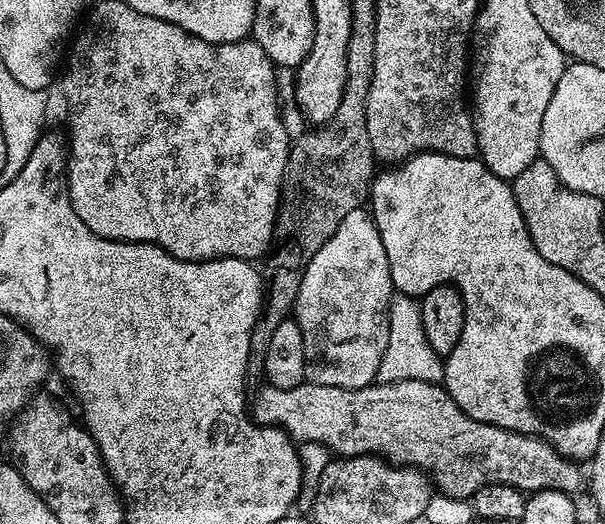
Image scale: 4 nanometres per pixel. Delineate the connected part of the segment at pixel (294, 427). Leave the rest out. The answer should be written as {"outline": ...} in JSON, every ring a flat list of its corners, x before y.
{"outline":[[406,380,405,382,389,382,388,384,380,384,378,382,367,384,364,388,338,388,337,386,321,386,304,382,293,386,289,390,281,390,280,388,272,388,263,386,263,389,255,396,255,412,253,408,253,419,257,424,270,424,277,428,282,428,292,440,308,444,309,442,317,442,321,446,327,448,328,453,334,454,336,457,344,456,374,456,376,454,389,460,393,464,406,464,412,468,421,468,424,472,433,477,433,484,442,495,452,496,453,498,461,498,466,500,471,498,477,490,483,486,489,486,490,483,503,483,505,486,518,488,524,494,540,492,541,490,557,490,568,494,575,494,579,487,584,487,585,472,583,472,576,461,570,460,563,456,552,444,539,439,537,436,526,436,520,432,510,432,507,428,501,426,493,426,485,422,477,422,473,418,469,418,469,414,465,414,465,410,461,410,461,406,457,406,457,402,453,402,453,398,448,394,442,383,430,384,429,382,417,382,416,380]]}

